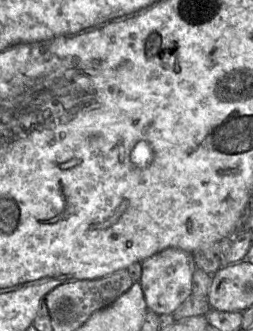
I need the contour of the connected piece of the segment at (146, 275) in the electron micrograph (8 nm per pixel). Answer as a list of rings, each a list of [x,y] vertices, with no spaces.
[[[170,247],[144,259],[141,264],[140,285],[147,310],[157,315],[172,314],[192,294],[192,277],[196,269],[192,253]]]

